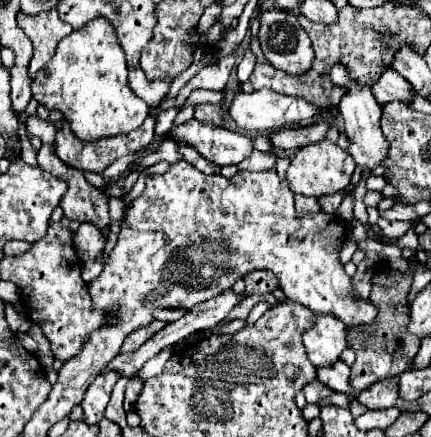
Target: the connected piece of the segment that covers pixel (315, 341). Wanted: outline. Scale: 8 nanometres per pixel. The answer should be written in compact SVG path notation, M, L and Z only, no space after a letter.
M315 315L315 325L303 333L303 345L315 367L327 367L347 347L345 325L335 315Z

